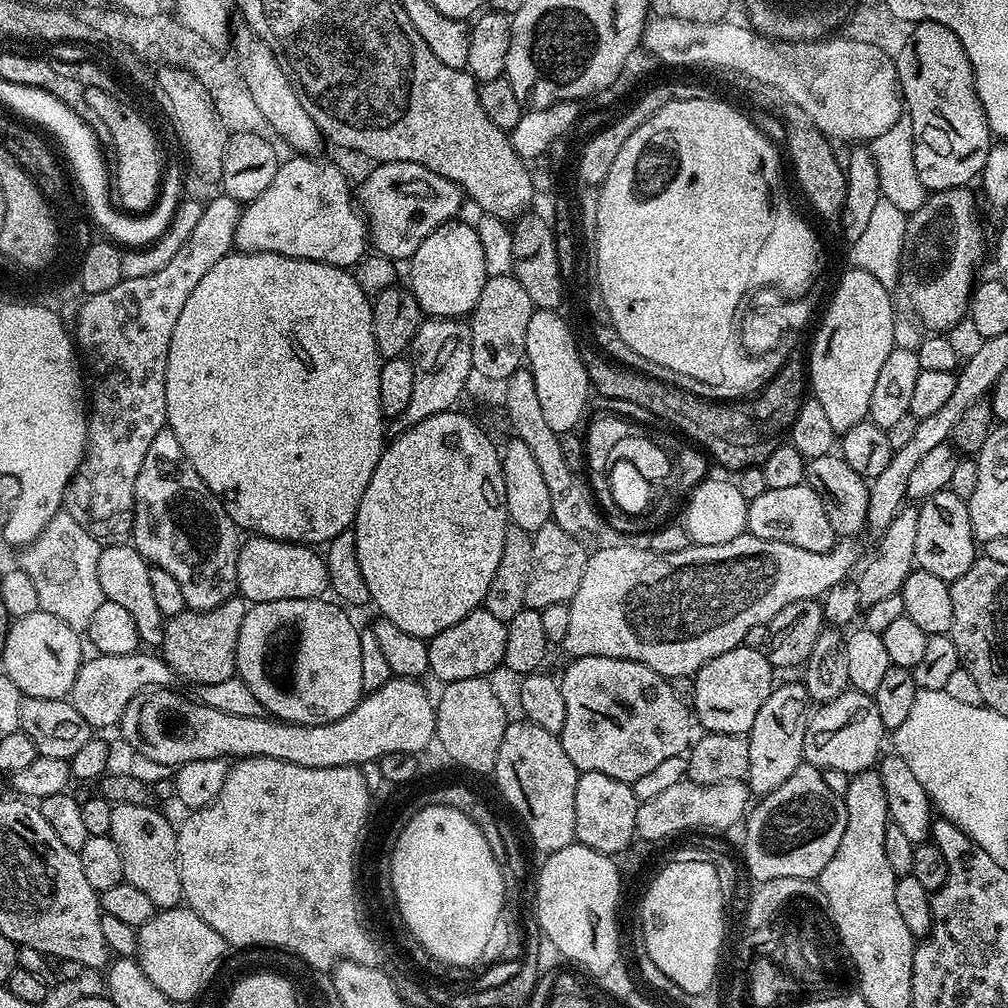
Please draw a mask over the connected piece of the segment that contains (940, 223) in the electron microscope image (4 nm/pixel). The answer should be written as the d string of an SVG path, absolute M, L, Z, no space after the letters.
M953 186L933 192L919 210L908 216L906 247L898 273L898 289L908 308L925 329L944 334L965 319L974 287L972 275L980 260L984 236L976 217L973 189Z

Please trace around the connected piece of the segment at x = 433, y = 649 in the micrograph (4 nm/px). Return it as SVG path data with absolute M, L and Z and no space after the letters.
M484 607L474 609L462 622L454 622L454 626L446 626L436 636L428 640L429 673L437 676L440 682L462 682L462 678L491 677L492 671L503 665L506 654L506 630L505 621L494 618Z

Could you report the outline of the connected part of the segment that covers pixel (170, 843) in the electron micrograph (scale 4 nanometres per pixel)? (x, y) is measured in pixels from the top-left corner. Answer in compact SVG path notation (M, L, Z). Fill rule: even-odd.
M117 804L110 814L110 830L114 846L122 858L124 883L142 890L154 902L157 910L175 908L181 903L184 891L176 861L177 829L156 808Z

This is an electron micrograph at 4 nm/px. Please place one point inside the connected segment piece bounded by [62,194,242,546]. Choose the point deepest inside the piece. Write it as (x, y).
(123, 334)

